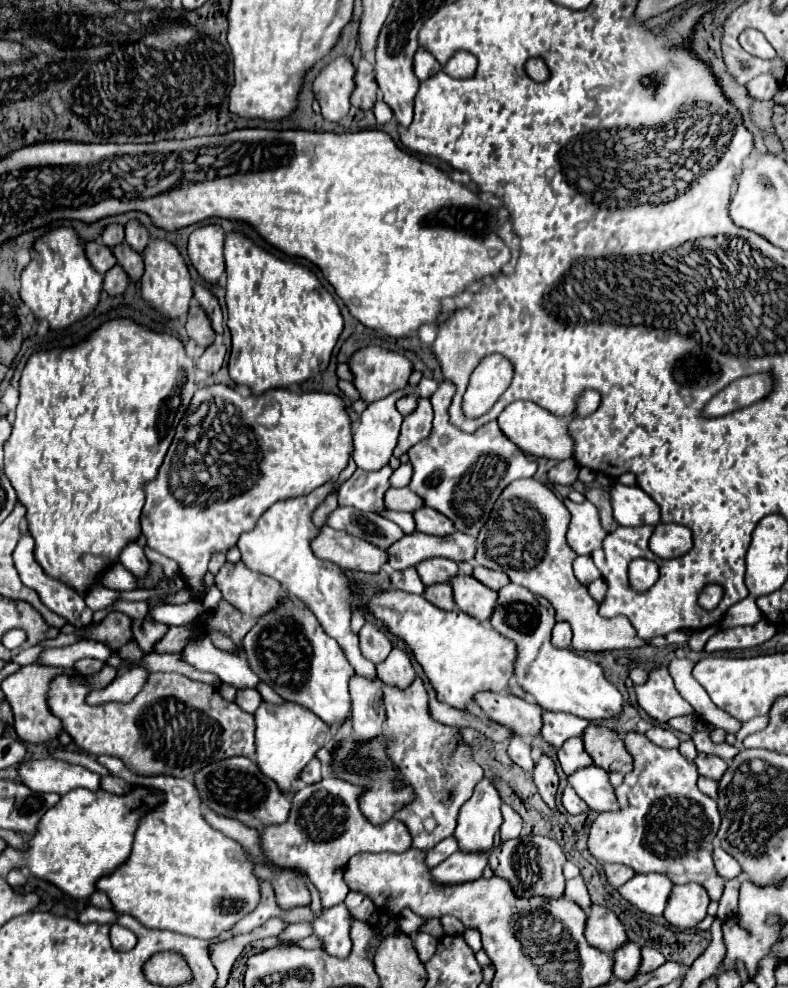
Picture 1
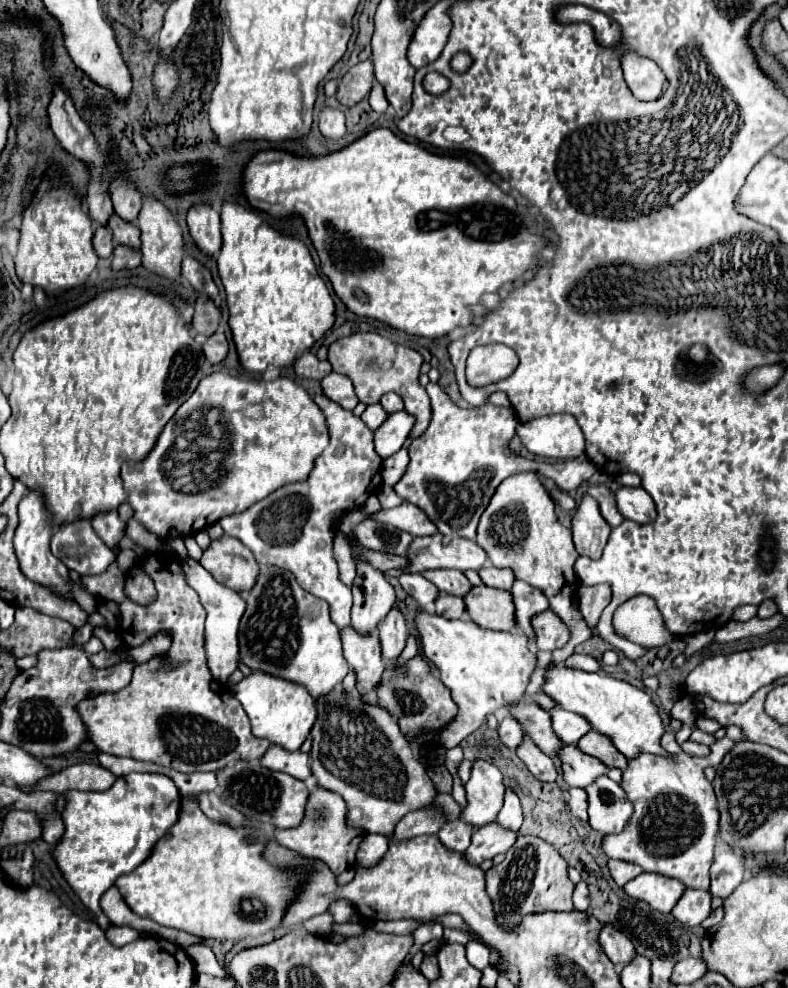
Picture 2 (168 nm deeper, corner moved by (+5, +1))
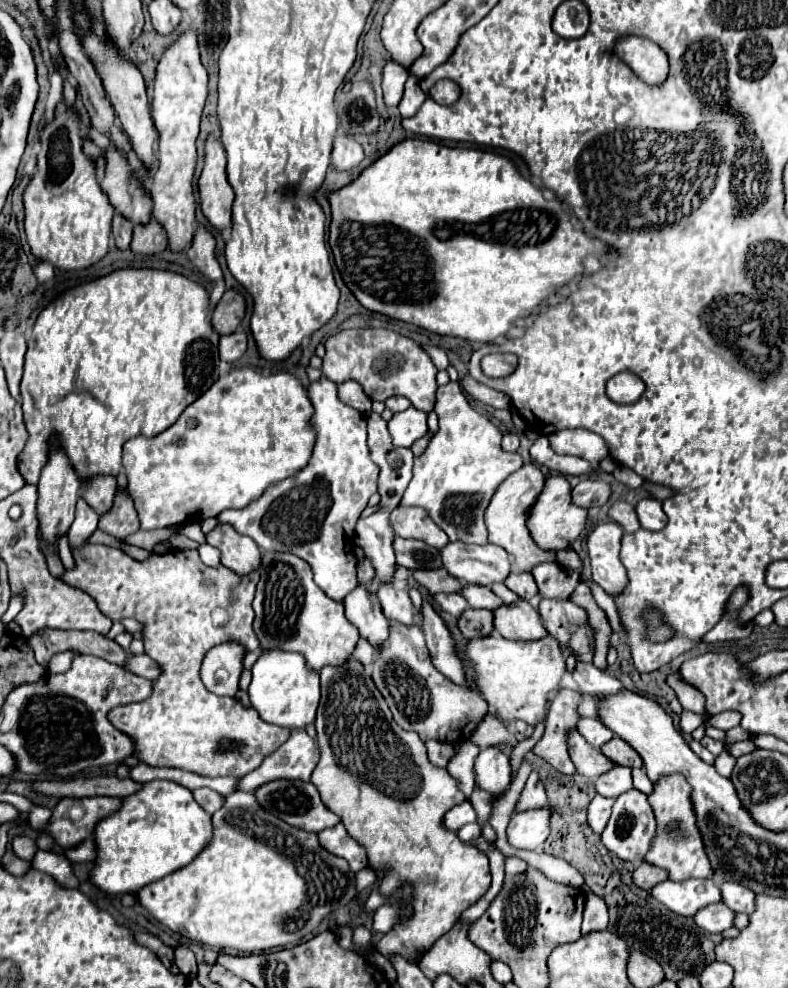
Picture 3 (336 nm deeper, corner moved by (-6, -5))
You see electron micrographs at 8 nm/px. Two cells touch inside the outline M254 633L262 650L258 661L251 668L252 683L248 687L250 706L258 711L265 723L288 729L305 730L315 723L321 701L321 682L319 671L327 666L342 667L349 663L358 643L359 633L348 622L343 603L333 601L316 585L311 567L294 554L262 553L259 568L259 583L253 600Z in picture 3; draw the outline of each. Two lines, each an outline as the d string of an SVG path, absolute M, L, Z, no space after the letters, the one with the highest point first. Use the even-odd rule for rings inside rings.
M262 553L261 567L259 568L259 583L253 600L254 633L259 641L259 648L262 652L267 650L289 650L290 653L301 653L306 662L307 668L315 673L322 671L322 668L334 666L342 667L349 663L353 656L354 649L358 643L359 633L354 625L348 622L345 615L343 603L333 601L316 585L313 579L311 567L302 558L294 554Z
M267 650L257 660L251 668L252 683L247 692L250 706L258 711L262 721L289 732L305 730L308 725L313 725L321 701L319 673L307 668L301 653L290 653L289 650Z

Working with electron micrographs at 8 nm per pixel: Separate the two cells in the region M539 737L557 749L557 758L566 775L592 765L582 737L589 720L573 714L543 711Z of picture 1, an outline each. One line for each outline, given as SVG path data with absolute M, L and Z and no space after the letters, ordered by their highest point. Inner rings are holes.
M543 711L539 737L554 748L561 748L565 740L583 736L589 720L577 718L573 714Z
M578 736L568 738L561 744L561 748L557 749L557 758L566 775L593 764L590 755L586 753L582 737Z

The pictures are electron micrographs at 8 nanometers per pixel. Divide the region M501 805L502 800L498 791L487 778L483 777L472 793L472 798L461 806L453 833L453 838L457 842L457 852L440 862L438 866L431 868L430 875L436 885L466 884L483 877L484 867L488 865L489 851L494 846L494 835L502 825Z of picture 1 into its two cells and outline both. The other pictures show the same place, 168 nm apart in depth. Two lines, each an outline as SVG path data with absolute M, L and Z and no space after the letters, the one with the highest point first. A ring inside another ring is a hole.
M483 777L477 784L472 798L461 806L453 838L457 842L457 849L468 853L489 852L494 846L494 835L502 825L501 813L502 800L494 785L487 778Z
M457 850L438 866L431 868L430 875L436 885L454 886L473 882L483 877L488 856L489 852L468 853Z

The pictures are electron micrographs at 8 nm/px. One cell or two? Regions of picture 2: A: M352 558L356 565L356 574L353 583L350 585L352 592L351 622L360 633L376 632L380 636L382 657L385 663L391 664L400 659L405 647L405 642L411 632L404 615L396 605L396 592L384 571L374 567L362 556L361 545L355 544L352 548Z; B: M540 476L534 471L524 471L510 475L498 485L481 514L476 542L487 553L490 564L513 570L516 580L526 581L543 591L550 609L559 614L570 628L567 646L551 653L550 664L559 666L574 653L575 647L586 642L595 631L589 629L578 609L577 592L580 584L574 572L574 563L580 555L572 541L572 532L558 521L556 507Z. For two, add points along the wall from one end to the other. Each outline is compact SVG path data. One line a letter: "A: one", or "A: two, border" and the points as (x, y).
A: two, border (395, 604), (378, 621), (377, 632)
B: one

